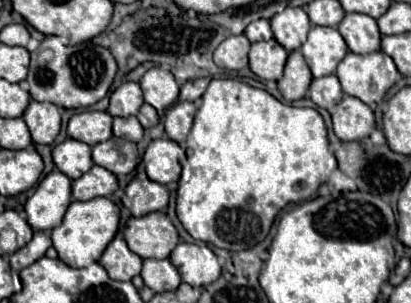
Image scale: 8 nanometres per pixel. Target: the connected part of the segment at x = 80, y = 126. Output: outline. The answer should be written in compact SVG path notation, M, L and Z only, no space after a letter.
M83 111L69 119L67 133L71 139L83 141L87 145L97 145L101 141L107 141L111 133L113 117L103 111Z

